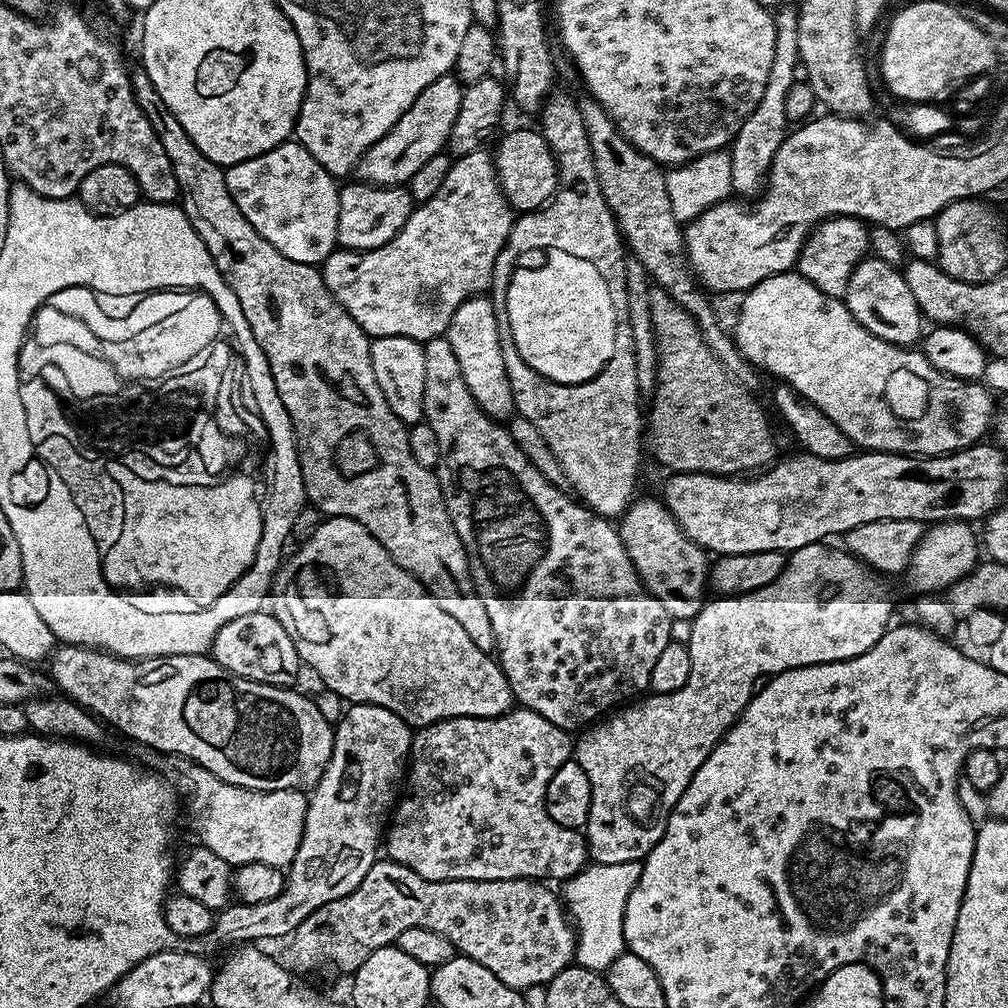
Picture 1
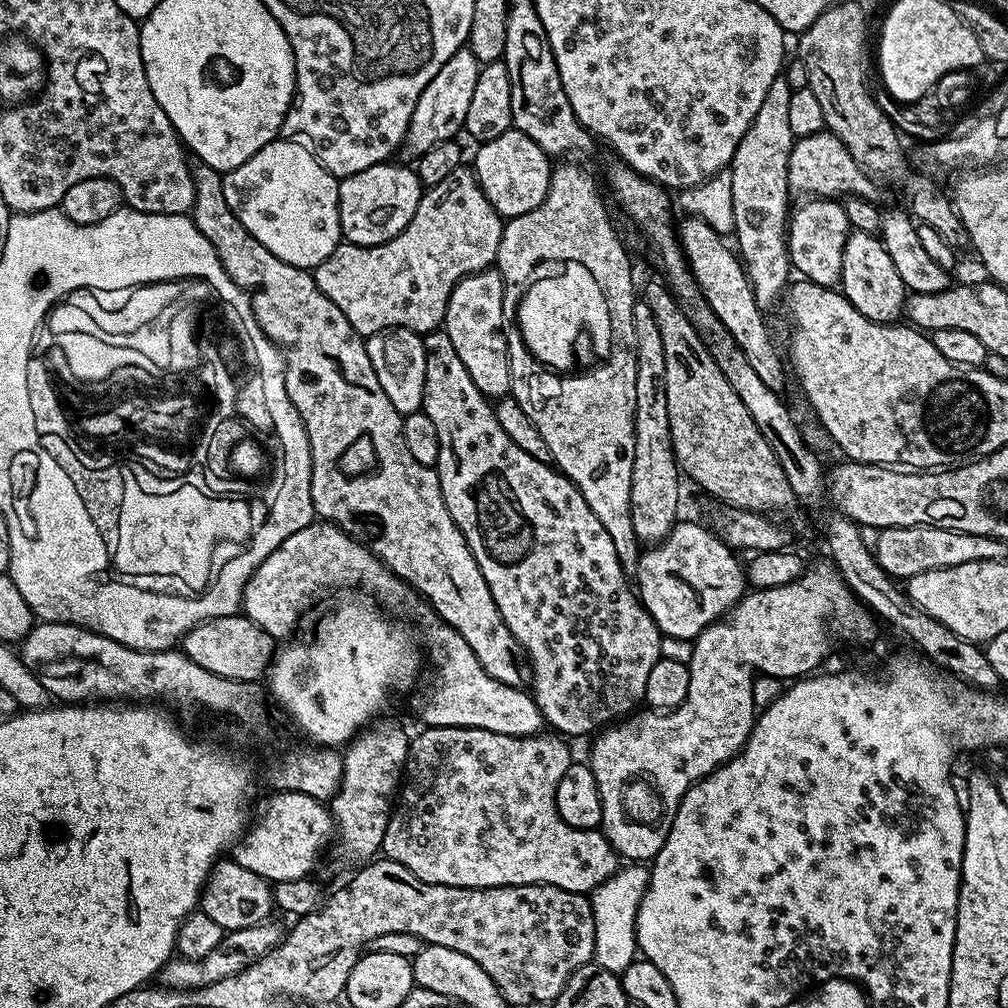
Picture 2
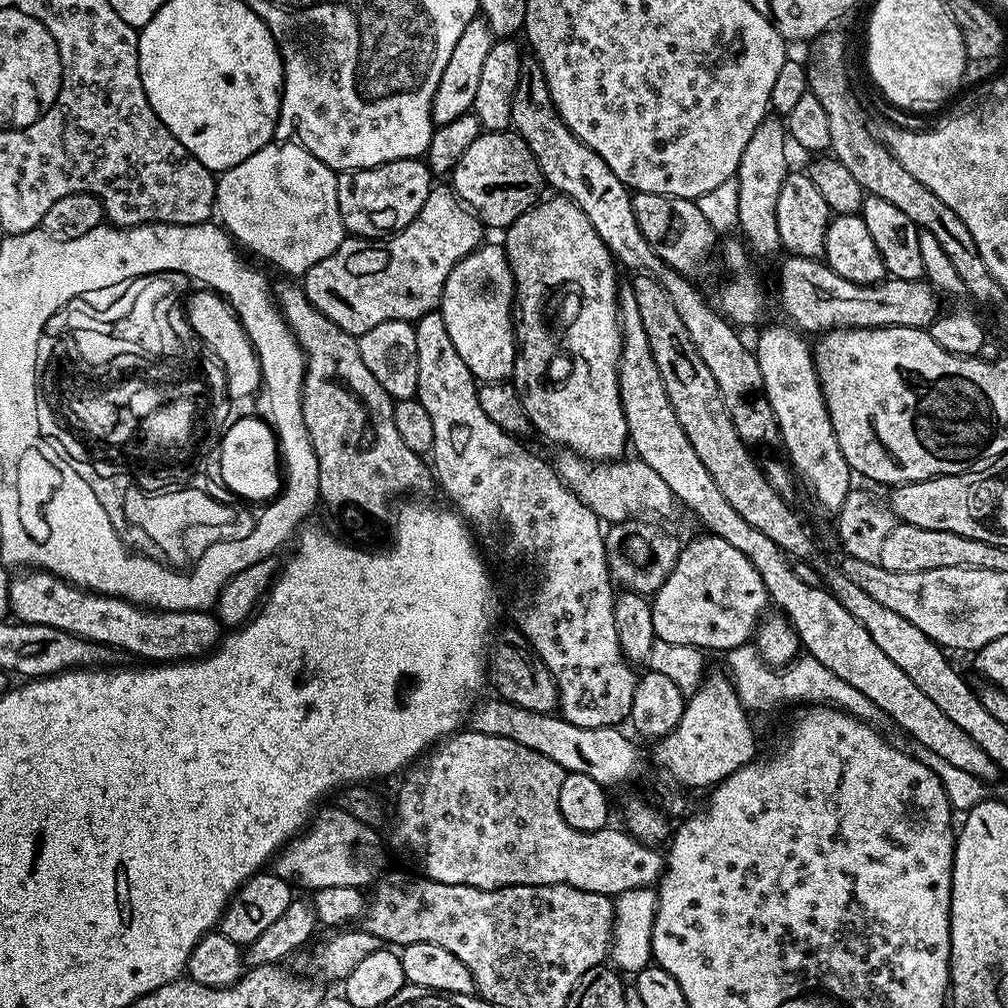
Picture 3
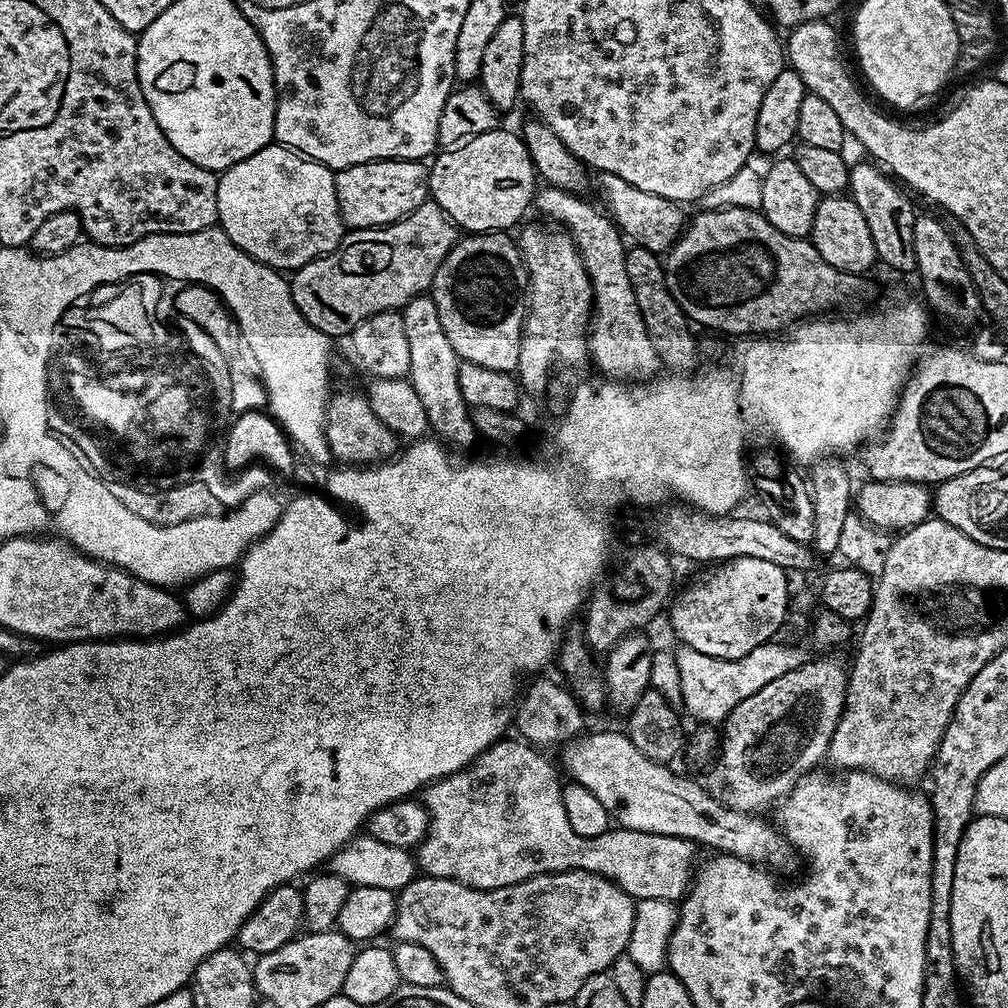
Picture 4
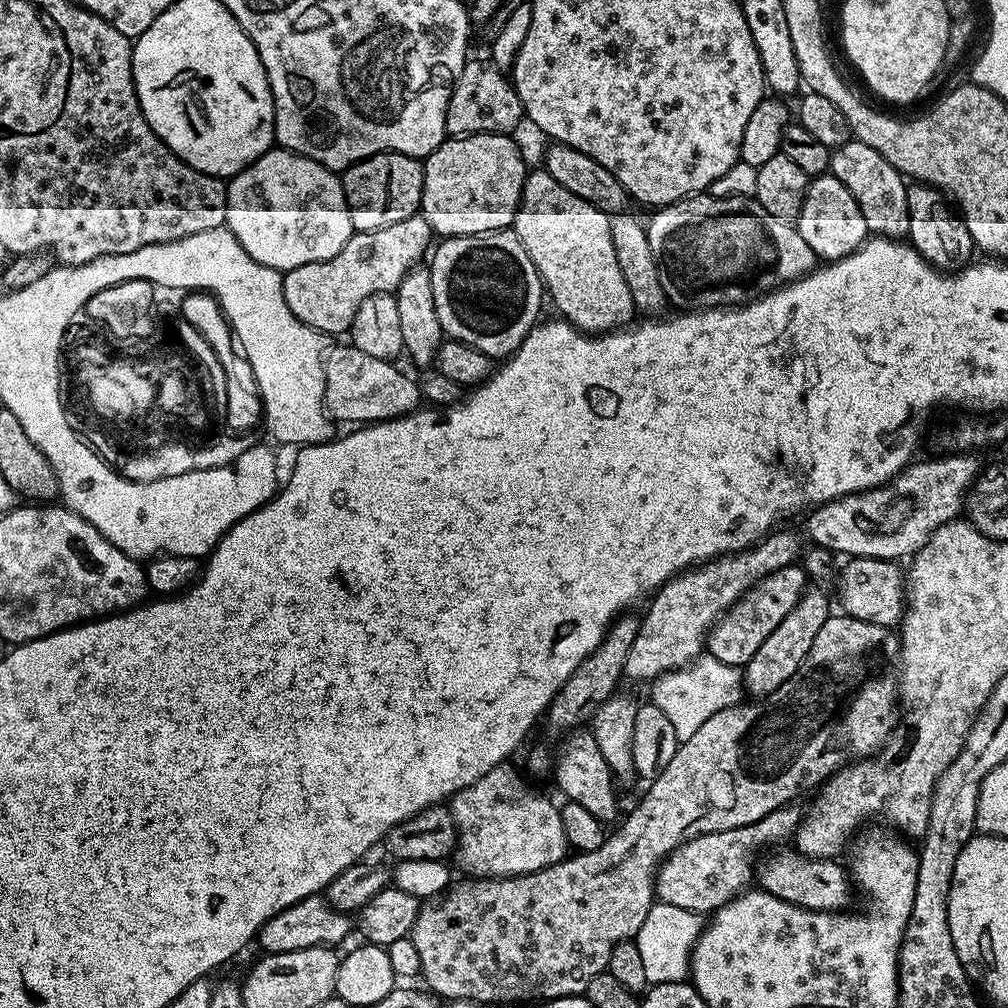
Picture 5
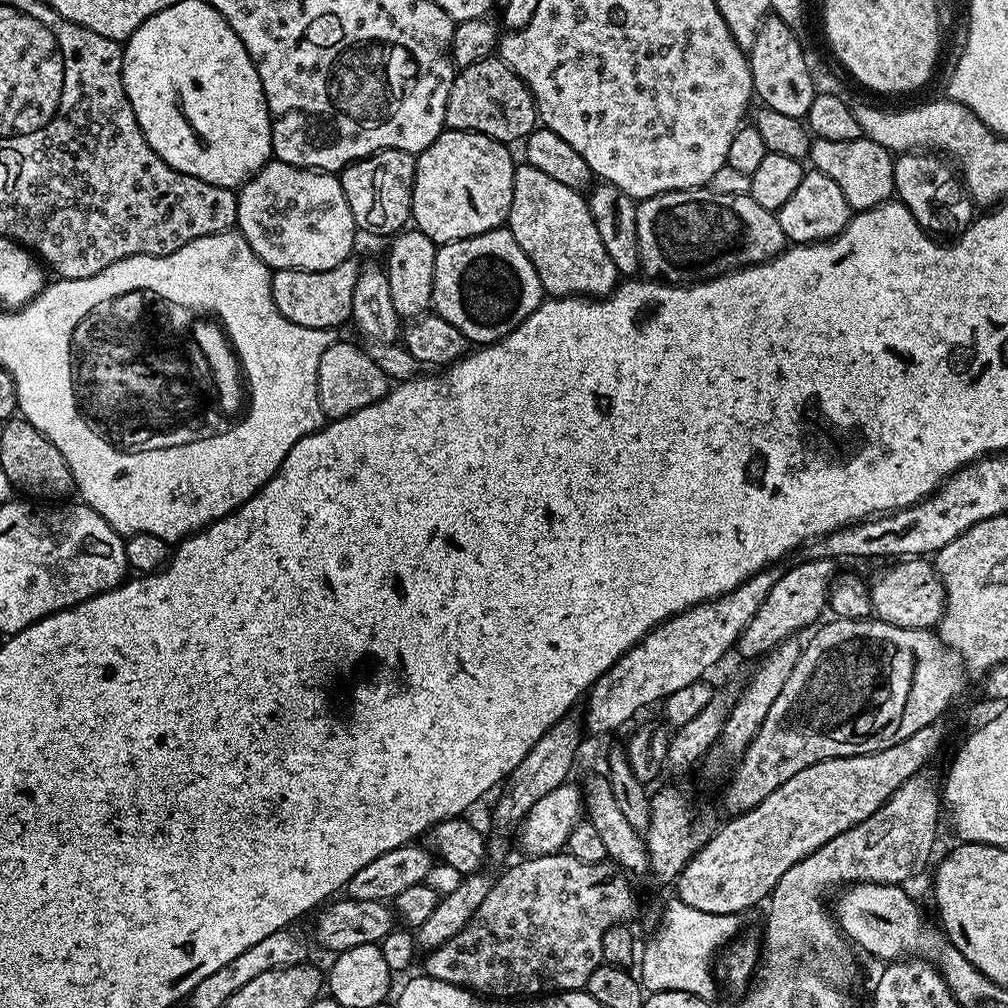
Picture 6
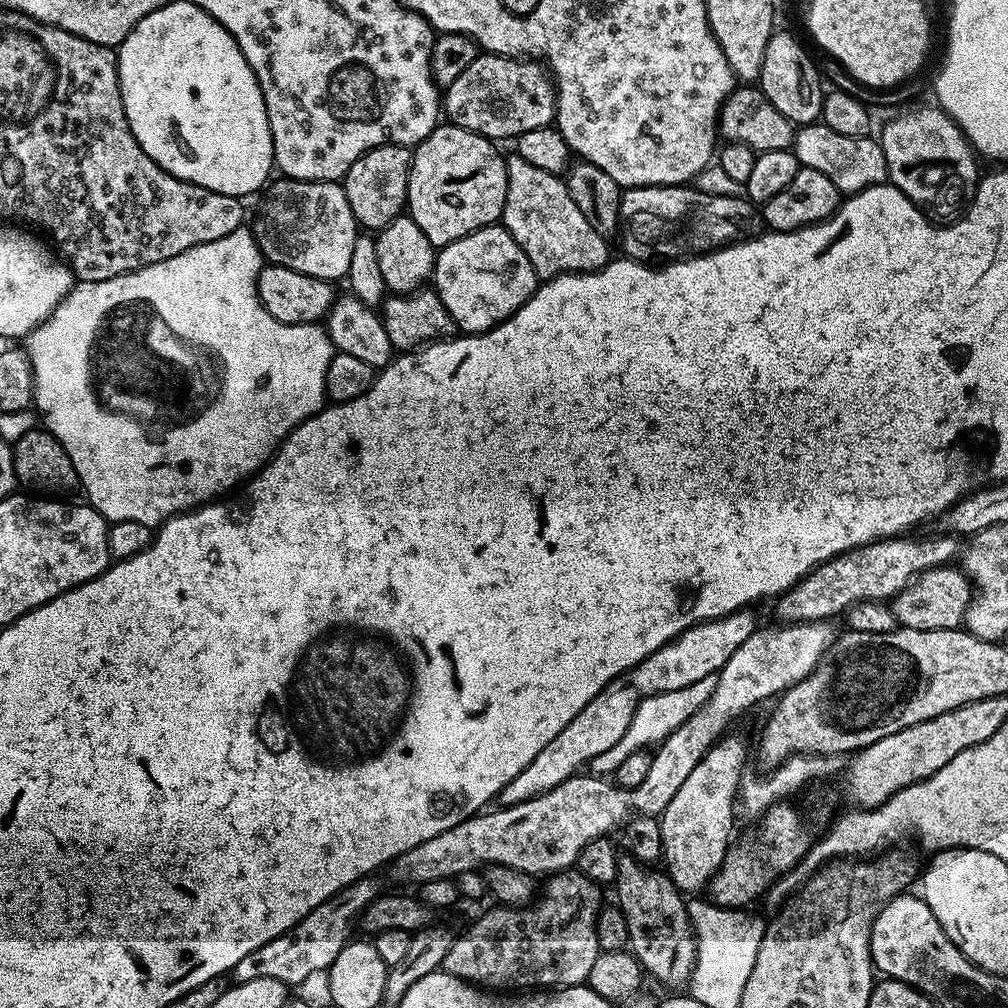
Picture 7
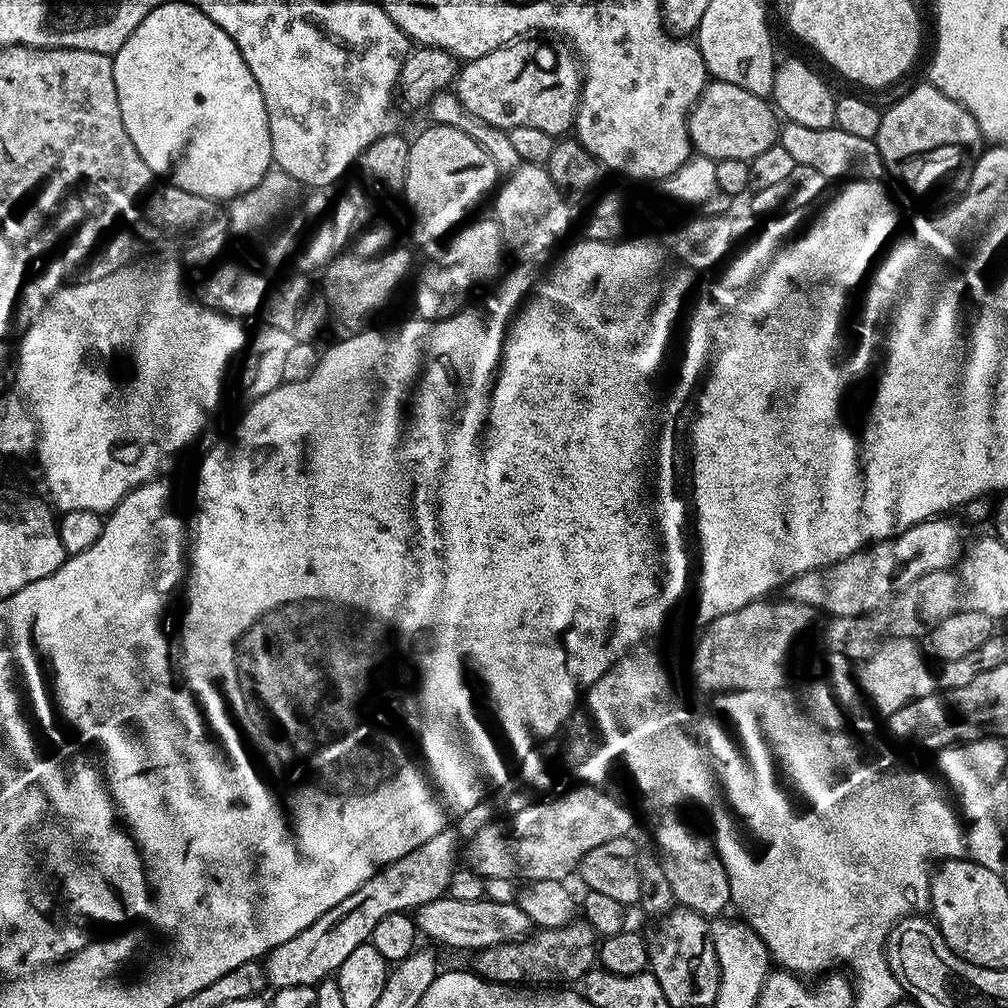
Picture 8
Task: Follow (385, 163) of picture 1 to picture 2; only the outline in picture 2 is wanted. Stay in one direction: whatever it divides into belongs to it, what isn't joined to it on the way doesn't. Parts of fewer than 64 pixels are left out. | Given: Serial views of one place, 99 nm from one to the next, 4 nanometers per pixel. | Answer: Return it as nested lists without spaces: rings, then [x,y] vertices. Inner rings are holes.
[[[465,46],[447,60],[430,78],[430,82],[422,90],[418,102],[412,111],[412,120],[408,123],[406,137],[407,147],[412,147],[416,152],[428,152],[435,144],[443,140],[452,140],[456,135],[461,135],[466,118],[466,110],[470,110],[470,97],[474,94],[474,86],[478,82],[481,63],[471,48]]]

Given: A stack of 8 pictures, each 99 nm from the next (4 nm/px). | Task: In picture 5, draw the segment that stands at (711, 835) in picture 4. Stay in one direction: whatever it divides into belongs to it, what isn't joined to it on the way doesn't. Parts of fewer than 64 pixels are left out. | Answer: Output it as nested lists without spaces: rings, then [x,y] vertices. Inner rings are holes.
[[[792,846],[781,847],[768,855],[772,854],[773,856],[766,857],[764,861],[761,859],[754,868],[755,879],[758,884],[760,880],[759,887],[763,891],[815,912],[839,912],[849,907],[848,899],[851,898],[852,892],[854,893],[854,888],[845,869],[843,872],[836,865],[835,859],[806,856]]]

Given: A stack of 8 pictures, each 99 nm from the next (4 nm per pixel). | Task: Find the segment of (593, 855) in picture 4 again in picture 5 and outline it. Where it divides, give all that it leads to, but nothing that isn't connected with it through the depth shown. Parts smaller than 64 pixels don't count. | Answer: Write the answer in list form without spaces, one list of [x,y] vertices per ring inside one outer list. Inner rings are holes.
[[[505,762],[494,766],[478,782],[455,792],[450,811],[456,827],[454,861],[468,878],[521,876],[554,866],[569,855],[560,809],[524,781],[525,773]],[[785,806],[766,814],[766,818],[756,824],[685,840],[656,869],[655,899],[661,904],[682,906],[682,910],[697,914],[715,912],[745,891],[751,885],[748,883],[753,883],[756,851],[759,848],[771,849],[773,846],[783,845],[787,841],[784,839],[787,836],[789,839],[799,828],[801,819],[802,812],[796,806]]]

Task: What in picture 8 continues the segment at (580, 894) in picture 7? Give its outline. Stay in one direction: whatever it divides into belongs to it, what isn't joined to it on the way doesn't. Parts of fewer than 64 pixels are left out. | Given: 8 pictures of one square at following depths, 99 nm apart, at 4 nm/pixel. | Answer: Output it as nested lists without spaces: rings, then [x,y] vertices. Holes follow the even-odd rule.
[[[569,922],[560,928],[542,928],[533,931],[523,940],[506,942],[493,948],[482,948],[475,953],[476,975],[492,981],[493,984],[515,984],[517,986],[568,986],[576,980],[583,981],[587,972],[591,972],[598,960],[598,937],[592,927],[583,922]]]

